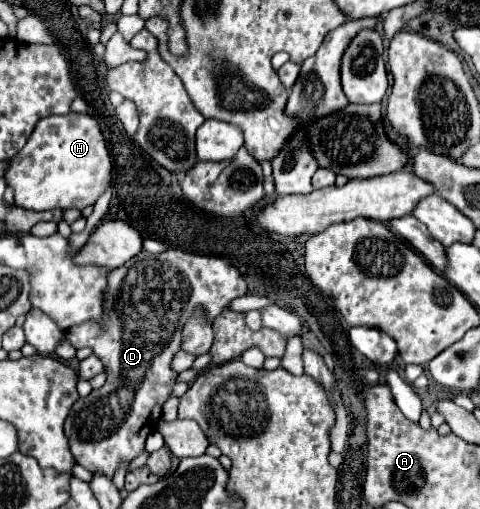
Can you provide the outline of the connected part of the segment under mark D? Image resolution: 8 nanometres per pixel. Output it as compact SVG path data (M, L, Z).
M169 248L163 254L151 254L143 250L141 254L127 260L123 266L111 270L107 278L109 292L105 300L111 300L111 310L103 312L101 322L87 322L65 332L67 340L75 348L93 348L93 354L101 358L107 374L105 386L93 390L89 396L79 398L73 404L73 410L67 416L67 438L71 444L71 452L83 468L91 470L93 474L105 474L109 480L113 480L121 462L129 464L133 458L145 452L145 438L159 424L163 402L171 396L173 380L177 376L171 370L171 360L181 348L181 330L183 324L191 318L195 306L205 306L207 318L213 320L233 298L247 294L247 282L241 272L225 258L201 256L177 248Z

